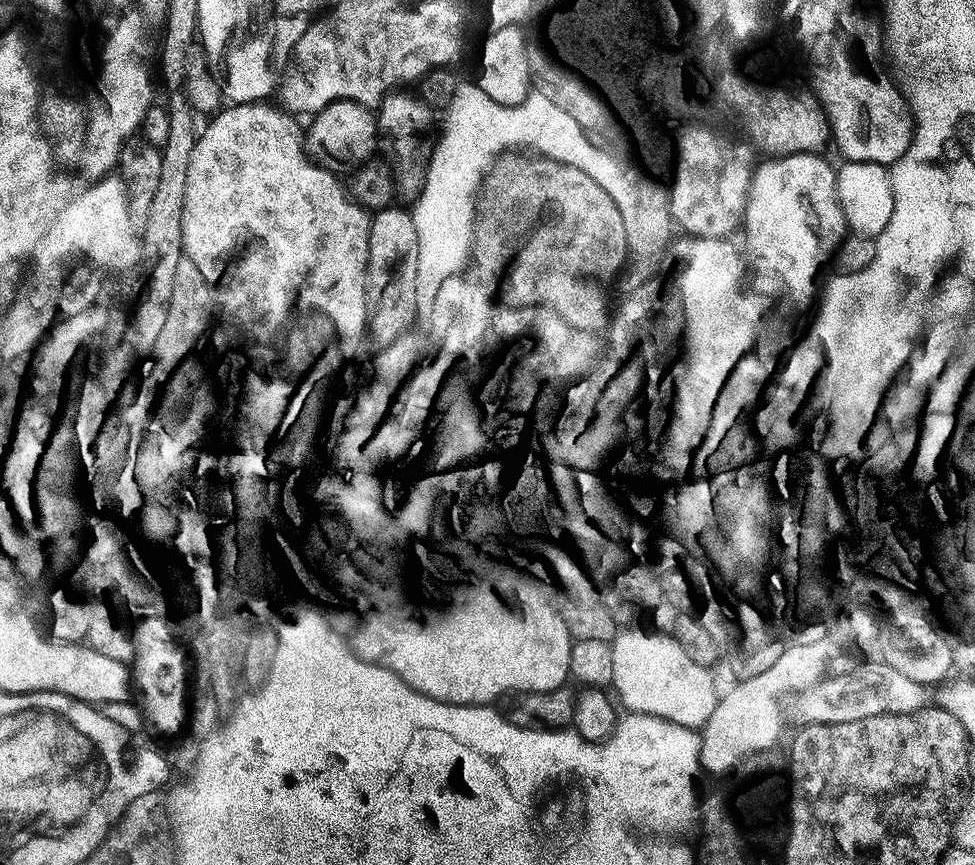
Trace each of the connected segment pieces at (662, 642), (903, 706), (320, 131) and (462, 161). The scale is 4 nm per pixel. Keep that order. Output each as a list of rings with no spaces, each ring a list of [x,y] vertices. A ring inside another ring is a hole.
[[[655,630],[628,632],[612,644],[612,661],[614,672],[610,688],[625,713],[657,716],[693,730],[702,729],[710,718],[718,691],[708,677],[709,669],[692,661],[671,635]]]
[[[857,663],[856,668],[840,677],[824,678],[819,684],[799,697],[796,712],[804,724],[833,724],[858,722],[858,718],[874,718],[878,714],[910,714],[929,707],[934,700],[933,691],[906,674],[898,674],[889,664]]]
[[[339,100],[327,104],[321,112],[315,113],[303,129],[306,155],[320,168],[337,174],[355,173],[357,168],[373,159],[372,151],[378,148],[376,117],[373,109],[353,100]]]
[[[461,83],[458,94],[454,94],[443,113],[442,131],[432,150],[428,176],[411,209],[412,221],[418,230],[418,286],[425,297],[439,297],[442,282],[461,275],[467,269],[464,267],[469,267],[476,197],[484,173],[497,156],[509,150],[535,150],[539,155],[579,168],[608,164],[604,156],[592,152],[593,141],[588,133],[555,95],[547,96],[536,90],[521,104],[504,105],[492,97],[487,87],[479,86]]]

